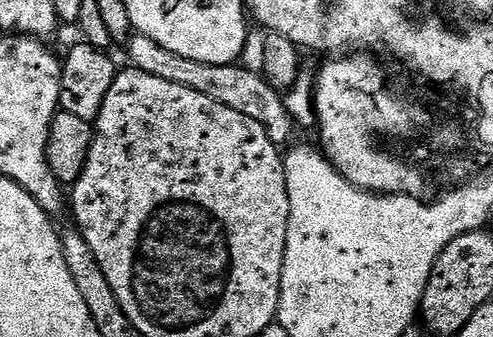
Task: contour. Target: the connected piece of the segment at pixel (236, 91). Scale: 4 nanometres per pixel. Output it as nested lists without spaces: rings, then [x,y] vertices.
[[[138,34],[132,35],[125,51],[131,55],[130,67],[137,71],[153,74],[153,78],[165,78],[165,82],[177,82],[177,86],[189,86],[189,90],[197,90],[197,94],[205,94],[205,98],[213,98],[213,102],[221,102],[221,106],[229,106],[229,110],[237,110],[237,114],[245,114],[245,118],[253,118],[253,122],[261,122],[261,126],[265,126],[265,134],[269,134],[274,144],[287,146],[292,143],[291,135],[297,132],[297,125],[285,110],[283,96],[260,73],[243,67],[242,63],[193,62],[193,58],[181,58],[181,54],[173,54],[173,50],[157,46],[153,38]]]

